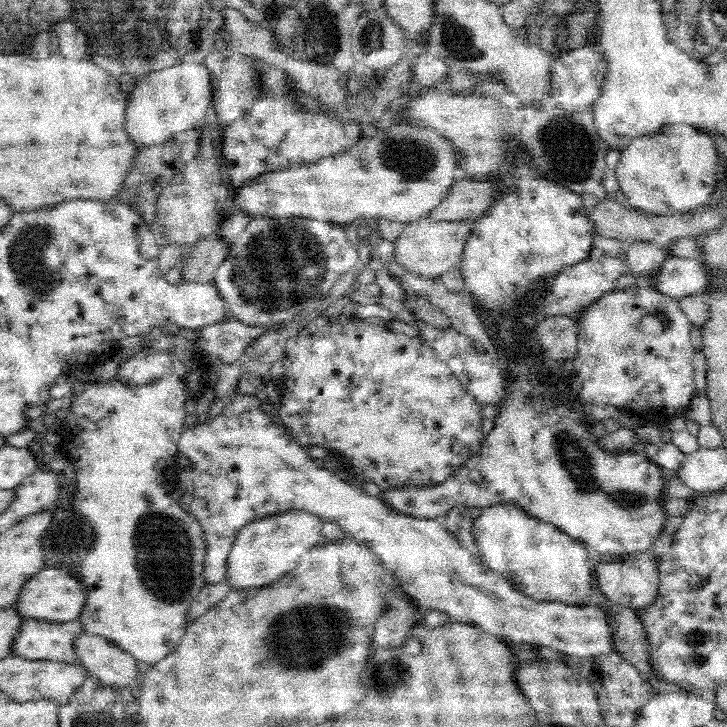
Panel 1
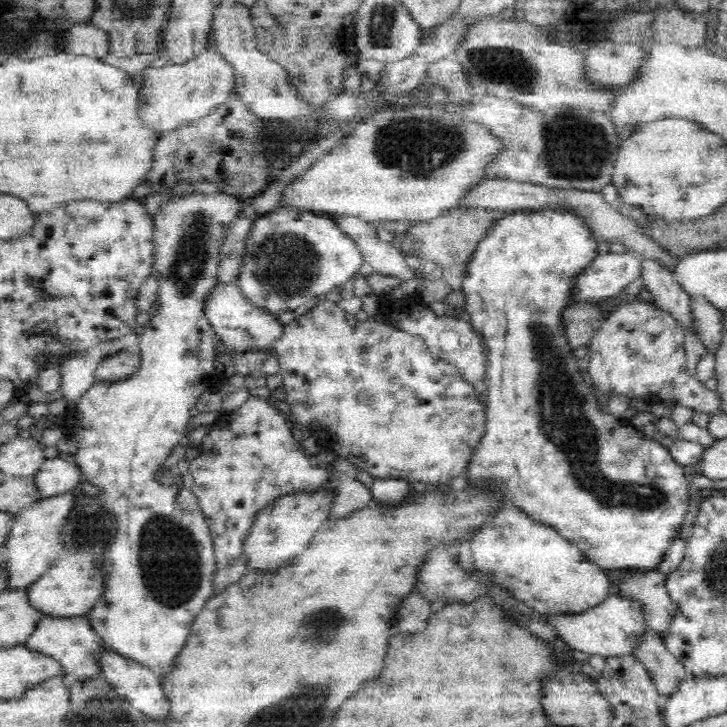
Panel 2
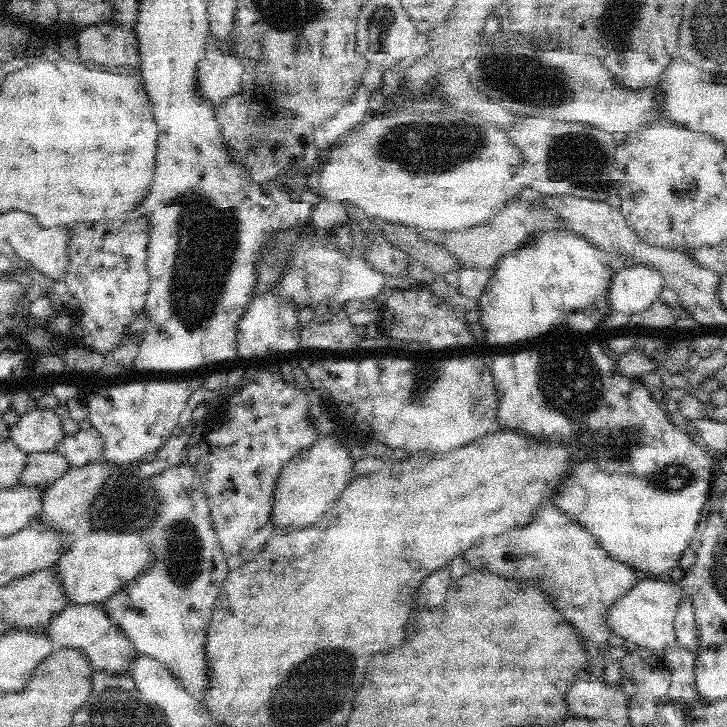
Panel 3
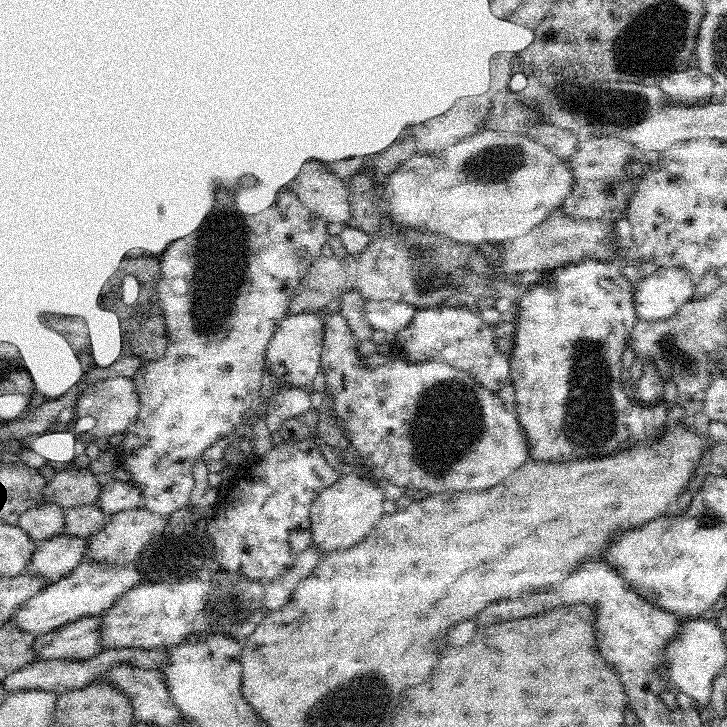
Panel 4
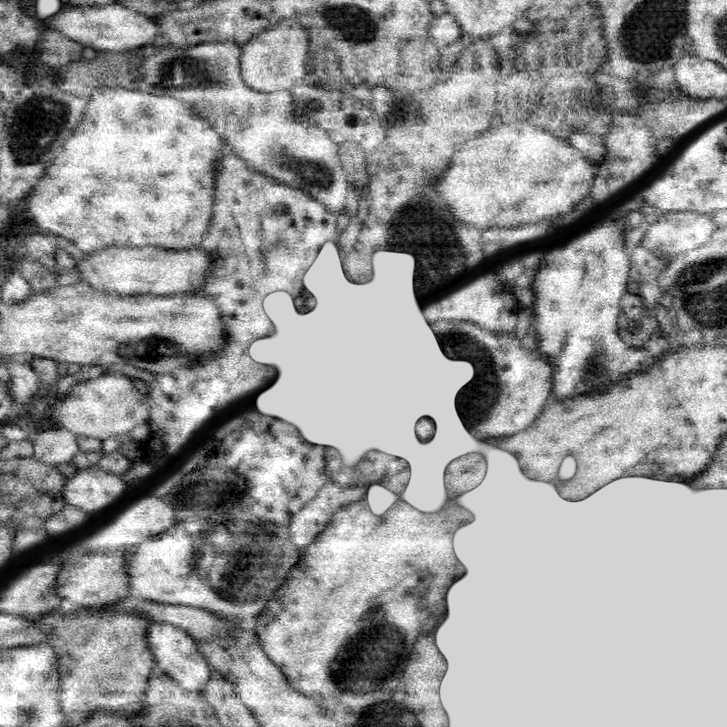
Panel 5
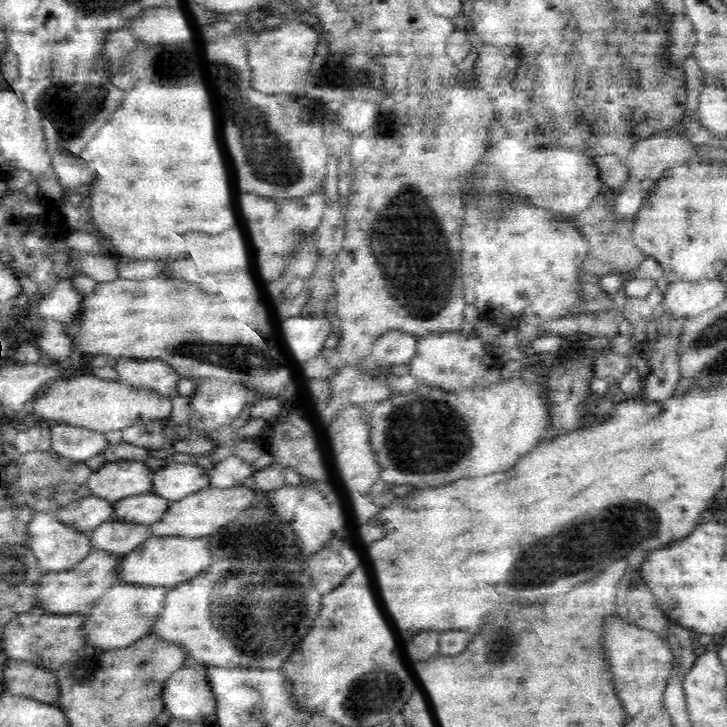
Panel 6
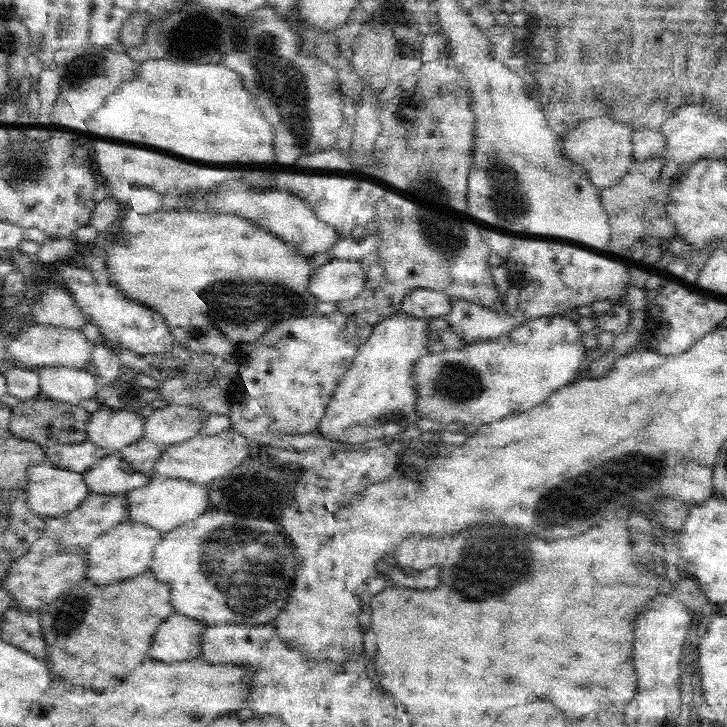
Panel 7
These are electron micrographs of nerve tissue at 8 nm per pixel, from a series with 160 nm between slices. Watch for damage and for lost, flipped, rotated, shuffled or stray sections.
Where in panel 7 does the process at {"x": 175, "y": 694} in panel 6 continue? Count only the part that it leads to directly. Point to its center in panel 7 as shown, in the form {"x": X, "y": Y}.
{"x": 180, "y": 638}

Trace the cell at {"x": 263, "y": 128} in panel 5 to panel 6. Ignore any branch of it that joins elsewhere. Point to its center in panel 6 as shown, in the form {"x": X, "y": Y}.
{"x": 281, "y": 158}

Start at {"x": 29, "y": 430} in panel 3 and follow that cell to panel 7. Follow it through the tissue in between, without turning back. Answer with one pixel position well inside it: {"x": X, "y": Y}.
{"x": 112, "y": 428}

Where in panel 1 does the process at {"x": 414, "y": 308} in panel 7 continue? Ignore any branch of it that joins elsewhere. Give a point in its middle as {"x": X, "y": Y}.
{"x": 280, "y": 266}

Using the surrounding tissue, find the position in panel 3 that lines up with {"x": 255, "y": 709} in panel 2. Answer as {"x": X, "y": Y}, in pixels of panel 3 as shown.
{"x": 264, "y": 702}

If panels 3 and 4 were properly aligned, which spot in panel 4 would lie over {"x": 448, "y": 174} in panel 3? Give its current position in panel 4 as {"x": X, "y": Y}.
{"x": 480, "y": 198}

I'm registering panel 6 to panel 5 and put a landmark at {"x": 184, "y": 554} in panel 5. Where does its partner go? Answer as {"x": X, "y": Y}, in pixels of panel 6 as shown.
{"x": 194, "y": 607}

